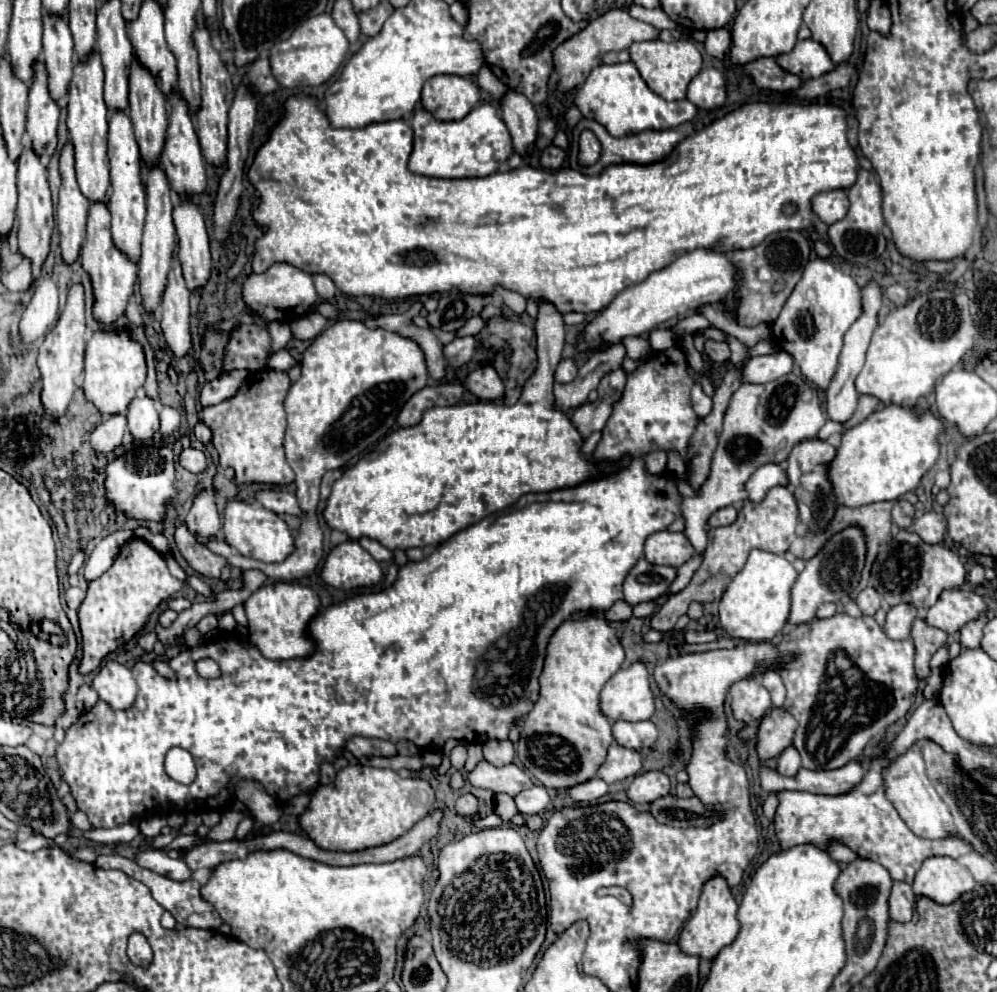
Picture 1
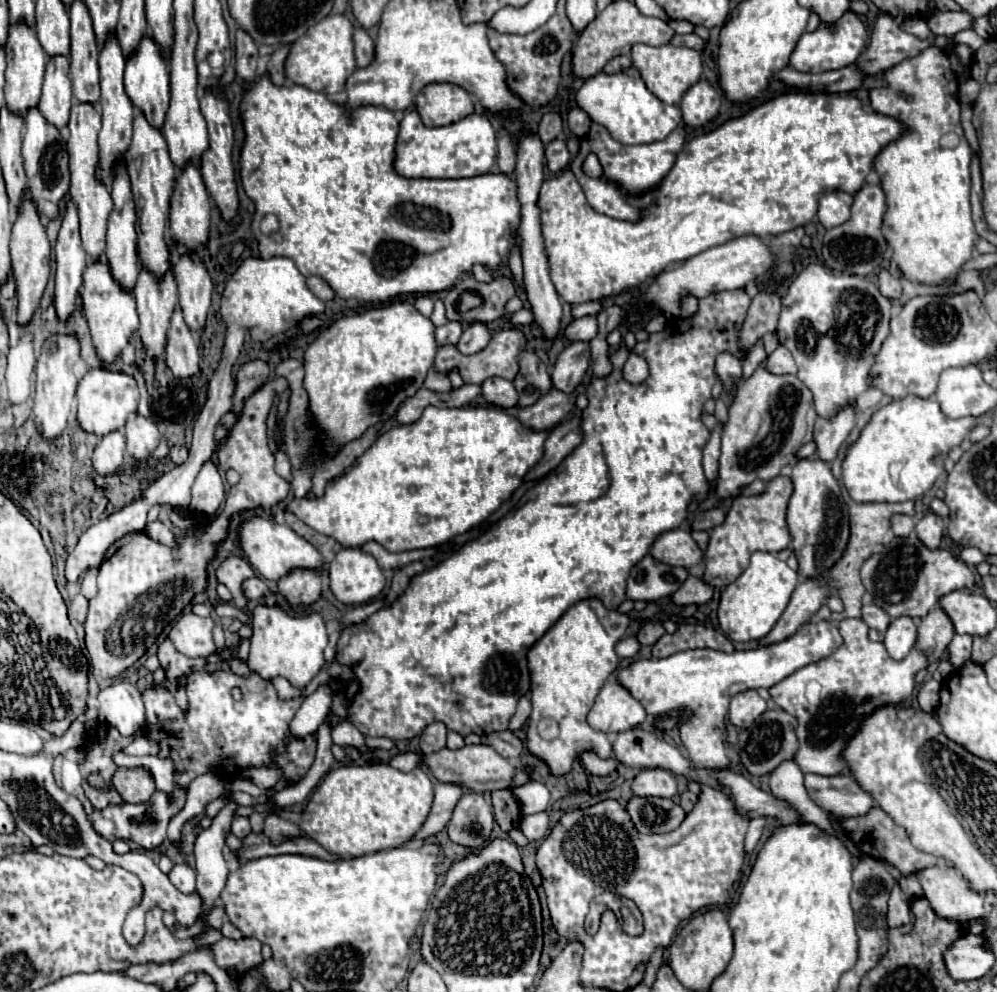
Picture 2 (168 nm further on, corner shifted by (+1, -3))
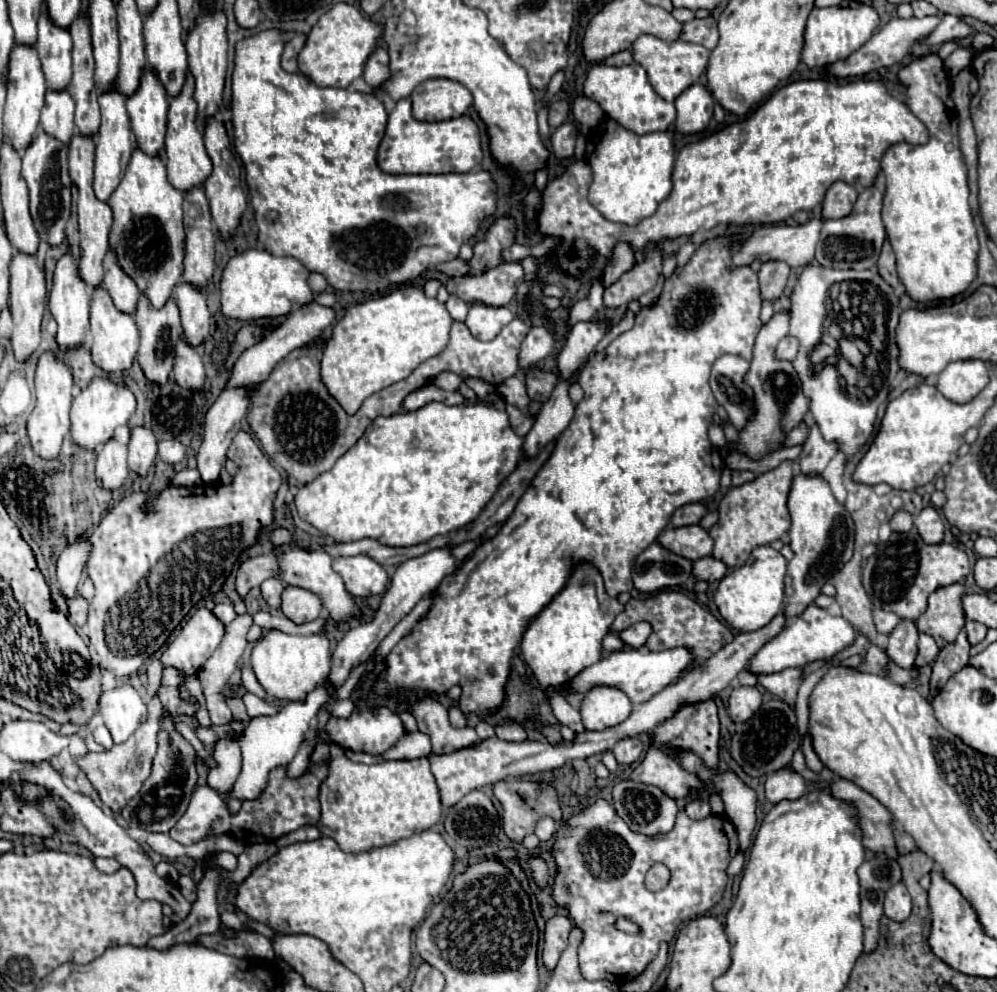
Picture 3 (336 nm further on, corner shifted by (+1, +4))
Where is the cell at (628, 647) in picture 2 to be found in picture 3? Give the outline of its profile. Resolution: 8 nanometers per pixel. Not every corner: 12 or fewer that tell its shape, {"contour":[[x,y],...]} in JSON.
{"contour":[[608,632],[602,640],[604,652],[614,652],[624,646],[616,634]]}

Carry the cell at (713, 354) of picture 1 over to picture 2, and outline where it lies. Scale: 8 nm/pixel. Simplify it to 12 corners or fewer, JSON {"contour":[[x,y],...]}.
{"contour":[[732,353],[716,357],[716,373],[726,389],[742,377],[742,363]]}

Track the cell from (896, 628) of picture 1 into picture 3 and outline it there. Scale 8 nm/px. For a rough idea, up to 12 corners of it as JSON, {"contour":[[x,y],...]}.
{"contour":[[900,620],[886,654],[900,668],[914,668],[918,628]]}

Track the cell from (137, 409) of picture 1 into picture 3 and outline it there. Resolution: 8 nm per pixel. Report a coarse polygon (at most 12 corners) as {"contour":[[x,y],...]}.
{"contour":[[138,426],[128,444],[128,466],[146,478],[156,462],[152,430]]}

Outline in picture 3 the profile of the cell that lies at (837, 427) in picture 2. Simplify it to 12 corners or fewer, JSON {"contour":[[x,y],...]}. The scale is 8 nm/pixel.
{"contour":[[818,426],[798,456],[800,474],[822,474],[836,456],[836,444],[828,444]]}

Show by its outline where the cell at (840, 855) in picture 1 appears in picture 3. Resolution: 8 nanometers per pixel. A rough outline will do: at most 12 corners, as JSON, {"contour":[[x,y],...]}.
{"contour":[[784,768],[766,778],[766,800],[776,804],[808,792],[800,774]]}

